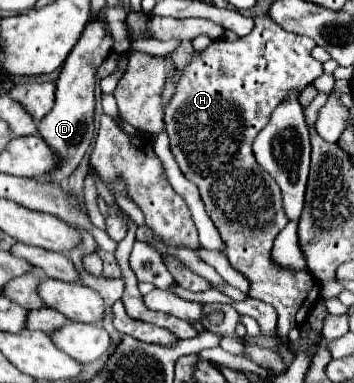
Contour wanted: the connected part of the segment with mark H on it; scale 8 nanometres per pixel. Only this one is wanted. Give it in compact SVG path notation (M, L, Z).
M255 16L255 28L251 34L235 42L229 42L225 38L213 40L211 46L205 48L185 68L173 94L173 100L165 108L165 126L171 140L171 152L185 178L197 184L207 214L221 232L221 238L225 240L227 258L231 266L249 280L249 296L269 302L277 310L277 336L259 334L255 338L247 336L245 340L259 348L269 348L277 352L287 365L293 361L292 353L283 347L283 343L288 341L289 332L293 328L299 328L307 320L313 302L317 302L319 298L319 282L307 272L307 268L283 268L271 256L273 240L287 226L289 220L281 204L281 190L277 188L277 182L253 158L251 144L255 136L263 130L263 126L269 122L269 116L273 114L277 104L285 102L293 90L305 88L323 74L323 64L317 64L309 54L315 46L316 43L311 38L287 32L271 18Z

